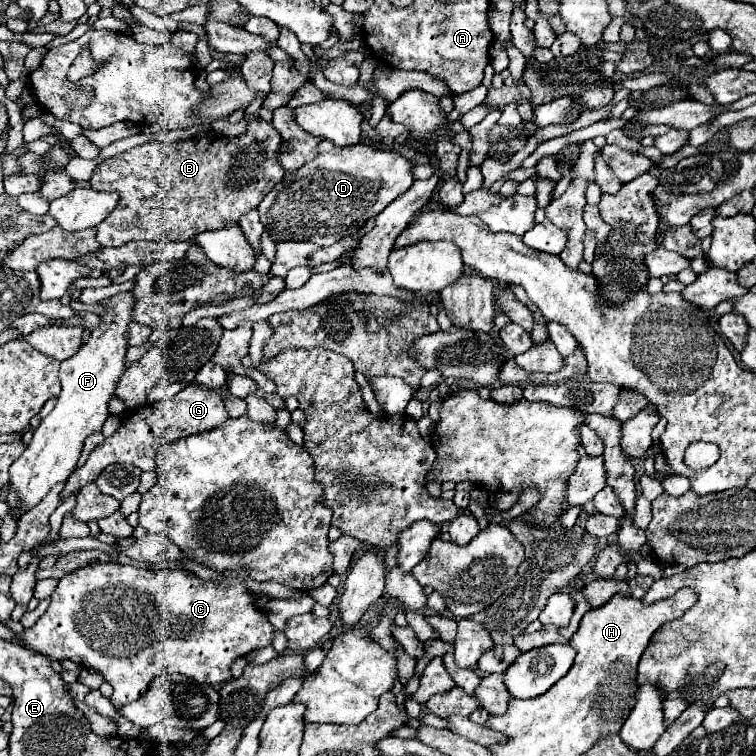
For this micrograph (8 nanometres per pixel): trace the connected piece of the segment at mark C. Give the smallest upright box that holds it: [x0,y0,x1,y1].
[12,563,274,709]

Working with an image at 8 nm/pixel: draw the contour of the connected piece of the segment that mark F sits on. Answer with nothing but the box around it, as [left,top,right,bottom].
[10,293,134,511]

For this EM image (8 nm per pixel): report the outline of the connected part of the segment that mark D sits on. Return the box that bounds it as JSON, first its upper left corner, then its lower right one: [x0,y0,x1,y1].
[258,141,414,245]

